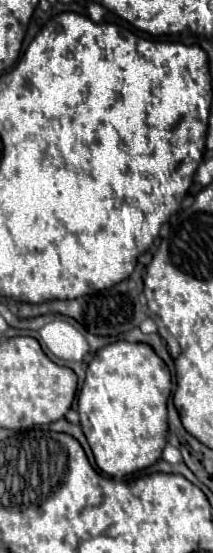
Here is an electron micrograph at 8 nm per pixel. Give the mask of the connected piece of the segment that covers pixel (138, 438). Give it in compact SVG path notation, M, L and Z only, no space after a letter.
M114 342L96 352L77 396L77 411L96 466L104 474L122 478L152 466L162 456L168 432L166 402L170 388L168 366L146 344Z

